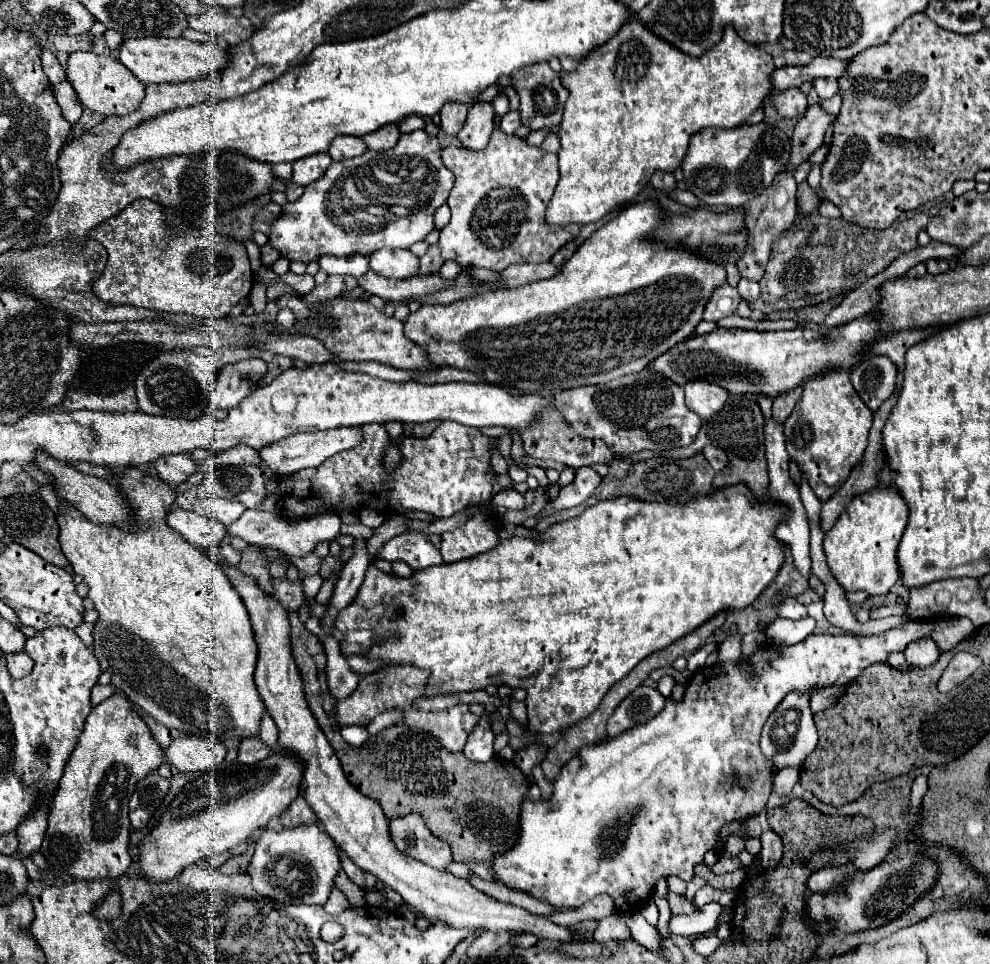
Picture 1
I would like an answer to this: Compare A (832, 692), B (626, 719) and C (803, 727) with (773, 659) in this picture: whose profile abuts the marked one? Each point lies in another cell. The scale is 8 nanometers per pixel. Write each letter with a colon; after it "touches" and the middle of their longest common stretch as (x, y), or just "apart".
A: touches (831, 685)
B: touches (639, 723)
C: touches (765, 722)

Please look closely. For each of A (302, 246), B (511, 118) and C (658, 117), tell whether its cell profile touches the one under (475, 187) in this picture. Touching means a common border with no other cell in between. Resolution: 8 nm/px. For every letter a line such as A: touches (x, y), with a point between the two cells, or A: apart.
A: touches (451, 170)
B: touches (505, 132)
C: touches (551, 197)

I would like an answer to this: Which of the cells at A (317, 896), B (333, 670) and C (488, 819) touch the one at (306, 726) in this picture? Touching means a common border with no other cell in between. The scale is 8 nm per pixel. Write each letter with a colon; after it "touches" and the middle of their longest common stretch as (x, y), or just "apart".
A: touches (329, 836)
B: apart
C: touches (323, 731)

